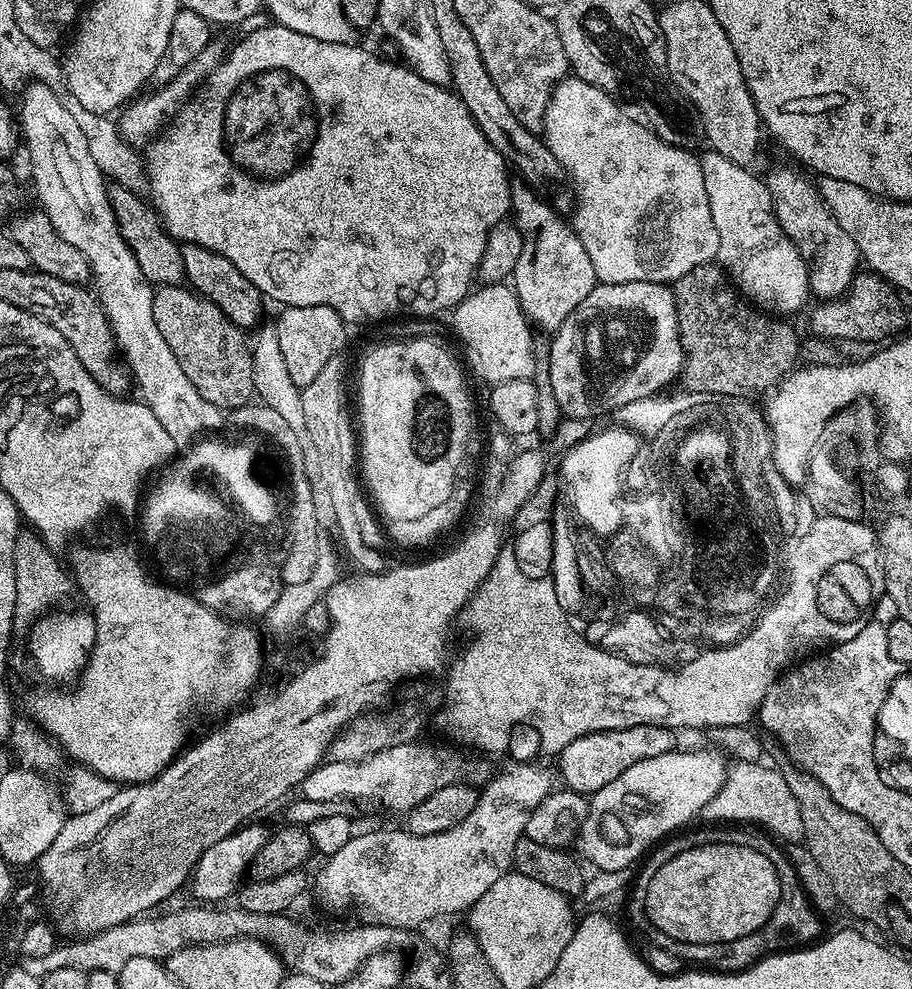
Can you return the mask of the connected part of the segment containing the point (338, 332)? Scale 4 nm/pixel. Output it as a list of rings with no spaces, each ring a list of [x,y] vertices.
[[[290,306],[289,308],[281,307],[279,309],[280,317],[274,320],[276,333],[278,334],[278,346],[282,349],[282,358],[286,361],[286,374],[290,374],[290,382],[294,386],[303,390],[318,378],[318,373],[330,358],[340,356],[344,348],[344,331],[346,325],[337,312],[330,310],[330,306]]]

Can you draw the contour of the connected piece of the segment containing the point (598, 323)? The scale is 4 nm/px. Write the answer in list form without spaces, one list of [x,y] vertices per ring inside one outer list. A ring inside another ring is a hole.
[[[622,282],[621,284],[601,284],[597,283],[594,290],[590,290],[590,294],[578,306],[578,310],[574,310],[570,314],[570,318],[566,318],[566,322],[562,322],[562,326],[551,337],[552,349],[548,352],[548,361],[546,367],[548,369],[548,377],[550,378],[550,386],[552,393],[557,398],[558,406],[561,408],[563,415],[568,418],[575,417],[577,414],[583,413],[585,417],[597,418],[603,412],[615,413],[617,409],[626,406],[627,403],[636,402],[639,399],[655,397],[657,394],[663,393],[664,387],[671,382],[672,379],[679,377],[684,371],[684,347],[680,341],[680,327],[678,326],[678,314],[676,313],[676,298],[673,289],[666,284],[651,284],[650,282]]]

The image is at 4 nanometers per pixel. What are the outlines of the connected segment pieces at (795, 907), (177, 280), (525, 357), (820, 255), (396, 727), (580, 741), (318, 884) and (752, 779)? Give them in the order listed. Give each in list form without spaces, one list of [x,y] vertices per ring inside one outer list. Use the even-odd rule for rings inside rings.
[[[792,863],[789,868],[779,868],[776,873],[780,887],[778,906],[774,906],[774,914],[770,914],[768,921],[758,930],[754,930],[754,934],[746,934],[746,938],[738,938],[733,944],[725,947],[722,964],[723,967],[728,967],[725,969],[729,973],[742,972],[745,968],[757,964],[765,956],[778,952],[799,950],[811,945],[821,935],[821,933],[819,934],[820,920],[822,920],[821,913],[813,908],[811,902],[801,890],[797,865]]]
[[[113,183],[108,184],[108,201],[116,215],[122,238],[126,246],[130,246],[134,259],[138,262],[138,270],[142,270],[149,284],[153,286],[183,285],[185,279],[180,253],[181,245],[165,230],[160,215],[151,203],[141,193],[131,192],[126,190],[126,186]]]
[[[504,282],[477,287],[461,304],[451,309],[451,316],[451,331],[452,328],[456,331],[473,374],[485,380],[485,385],[532,380],[535,377],[538,361],[532,350],[533,329],[522,310],[520,299],[516,297],[515,288]]]
[[[799,167],[796,168],[776,168],[766,176],[774,214],[786,238],[790,238],[794,246],[798,246],[798,250],[808,261],[808,286],[811,295],[820,302],[834,300],[844,295],[852,284],[852,278],[862,264],[860,252],[854,239],[838,226],[834,215],[827,208],[817,188],[817,181]]]
[[[432,678],[409,680],[399,689],[401,700],[390,712],[378,712],[353,721],[333,740],[329,748],[331,759],[362,761],[390,746],[415,743],[421,737],[419,734],[426,726],[430,710],[439,713],[446,702],[445,685],[434,681]]]
[[[630,726],[622,730],[606,730],[605,732],[591,732],[582,738],[574,738],[562,750],[558,757],[560,763],[560,776],[564,779],[563,787],[570,792],[582,792],[591,794],[602,790],[618,774],[630,770],[634,762],[642,762],[646,758],[658,758],[658,754],[666,754],[673,751],[673,729],[662,726]]]
[[[532,762],[528,768],[512,768],[508,776],[496,772],[479,789],[474,810],[470,810],[470,818],[466,818],[466,822],[458,822],[458,826],[442,834],[415,836],[407,830],[364,832],[361,836],[360,833],[353,834],[350,842],[346,842],[338,854],[323,861],[320,873],[314,876],[314,892],[316,888],[324,904],[348,903],[361,908],[365,921],[411,930],[439,916],[467,913],[478,902],[478,898],[482,898],[482,894],[486,894],[494,882],[498,882],[498,878],[510,871],[514,846],[518,846],[526,830],[526,818],[530,818],[534,806],[538,806],[538,802],[542,802],[542,798],[546,798],[553,788],[547,770],[540,768],[539,763]]]
[[[760,762],[733,763],[729,767],[728,777],[724,779],[722,790],[718,790],[718,794],[714,794],[711,802],[704,807],[703,815],[709,816],[712,822],[739,822],[744,826],[759,826],[780,842],[803,841],[802,810],[798,810],[798,802],[794,802],[794,794],[790,794],[790,786],[786,786],[784,772],[775,772],[762,765]]]

